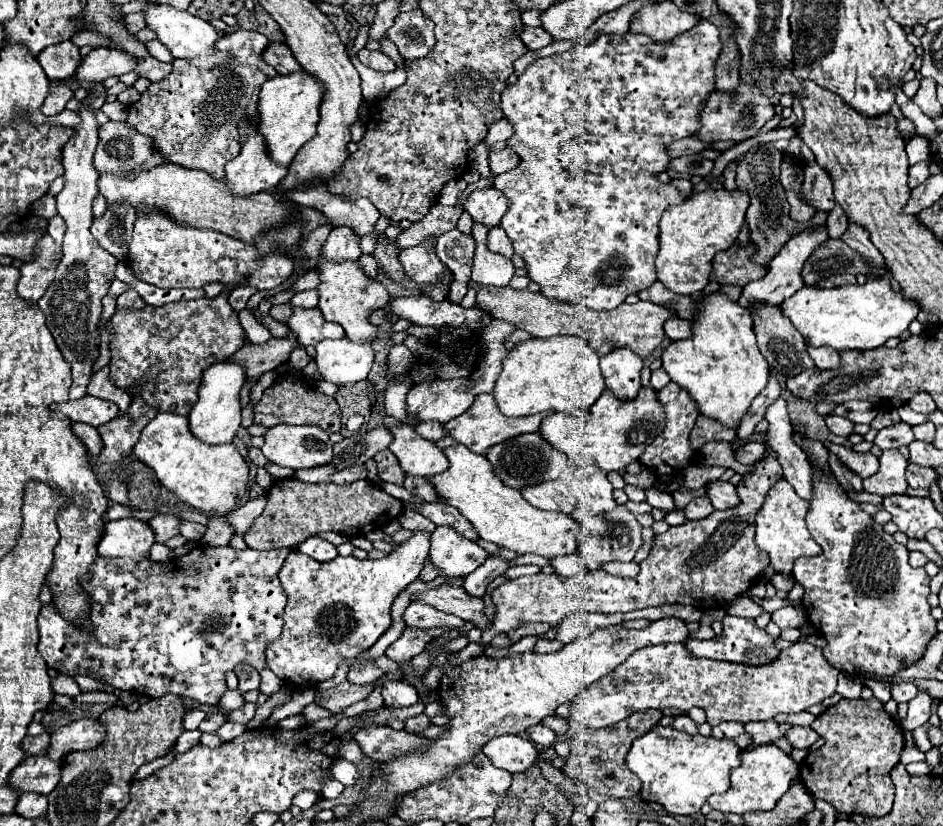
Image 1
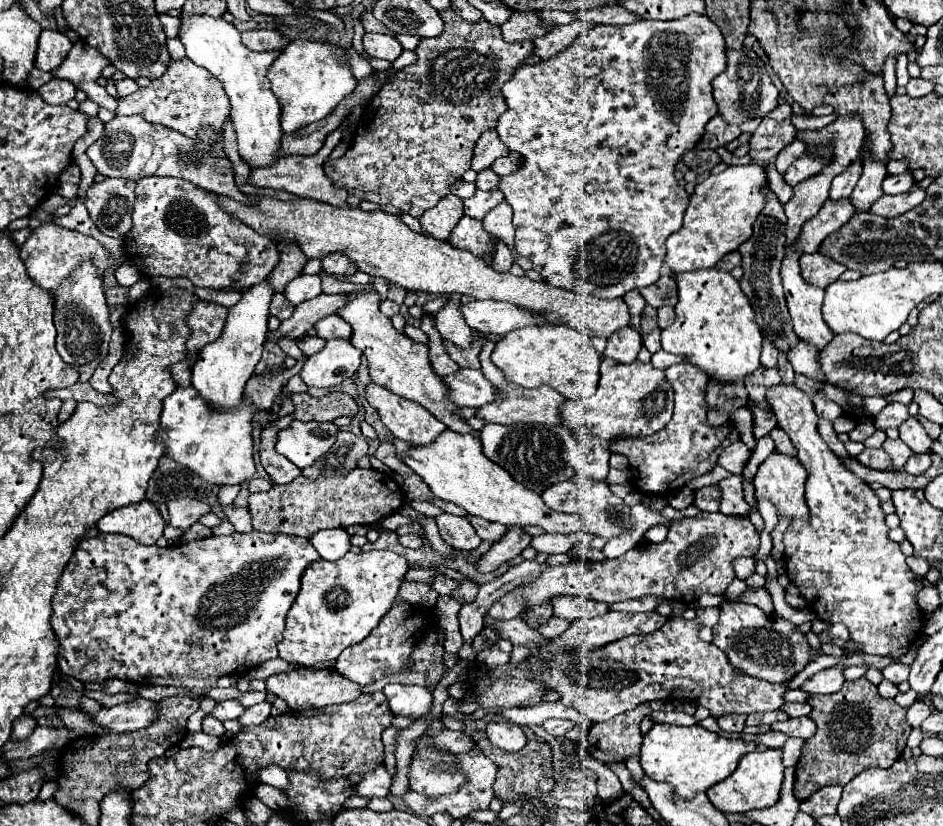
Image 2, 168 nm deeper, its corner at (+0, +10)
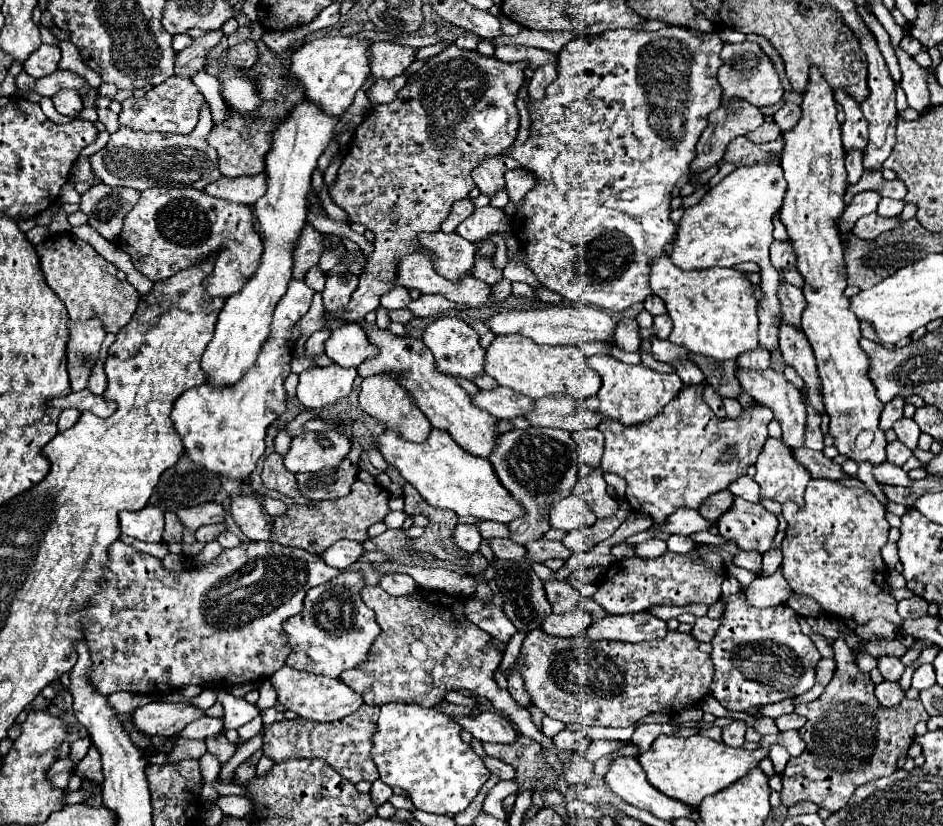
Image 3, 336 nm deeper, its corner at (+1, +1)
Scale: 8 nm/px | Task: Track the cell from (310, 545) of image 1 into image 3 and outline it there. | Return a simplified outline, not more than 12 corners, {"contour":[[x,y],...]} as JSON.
{"contour":[[337,541],[321,557],[347,569],[365,553],[359,541]]}

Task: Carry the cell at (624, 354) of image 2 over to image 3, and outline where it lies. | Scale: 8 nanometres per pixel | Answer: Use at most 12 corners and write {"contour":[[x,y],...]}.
{"contour":[[635,319],[617,323],[615,339],[623,351],[637,351],[641,345]]}

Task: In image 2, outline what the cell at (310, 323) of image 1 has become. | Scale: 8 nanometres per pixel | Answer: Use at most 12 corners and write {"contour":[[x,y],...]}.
{"contour":[[336,314],[318,320],[314,330],[324,340],[346,338],[348,322]]}

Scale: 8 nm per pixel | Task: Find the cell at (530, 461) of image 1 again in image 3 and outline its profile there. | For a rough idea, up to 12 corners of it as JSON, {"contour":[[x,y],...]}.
{"contour":[[513,429],[489,461],[525,509],[519,545],[549,531],[581,461],[569,431]]}

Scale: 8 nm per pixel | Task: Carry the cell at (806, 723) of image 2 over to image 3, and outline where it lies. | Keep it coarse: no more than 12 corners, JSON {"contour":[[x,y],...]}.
{"contour":[[781,731],[761,739],[761,747],[783,745],[791,757],[805,749],[797,731]]}

